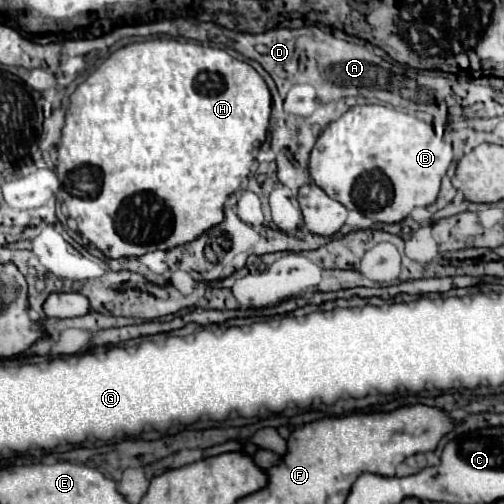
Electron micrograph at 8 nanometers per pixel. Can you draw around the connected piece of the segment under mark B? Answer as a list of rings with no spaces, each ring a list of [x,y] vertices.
[[[358,105],[332,121],[318,137],[310,155],[310,177],[328,197],[346,209],[356,209],[372,221],[400,223],[414,207],[426,207],[436,201],[440,181],[452,163],[452,147],[434,133],[434,127],[414,115],[386,105]]]

